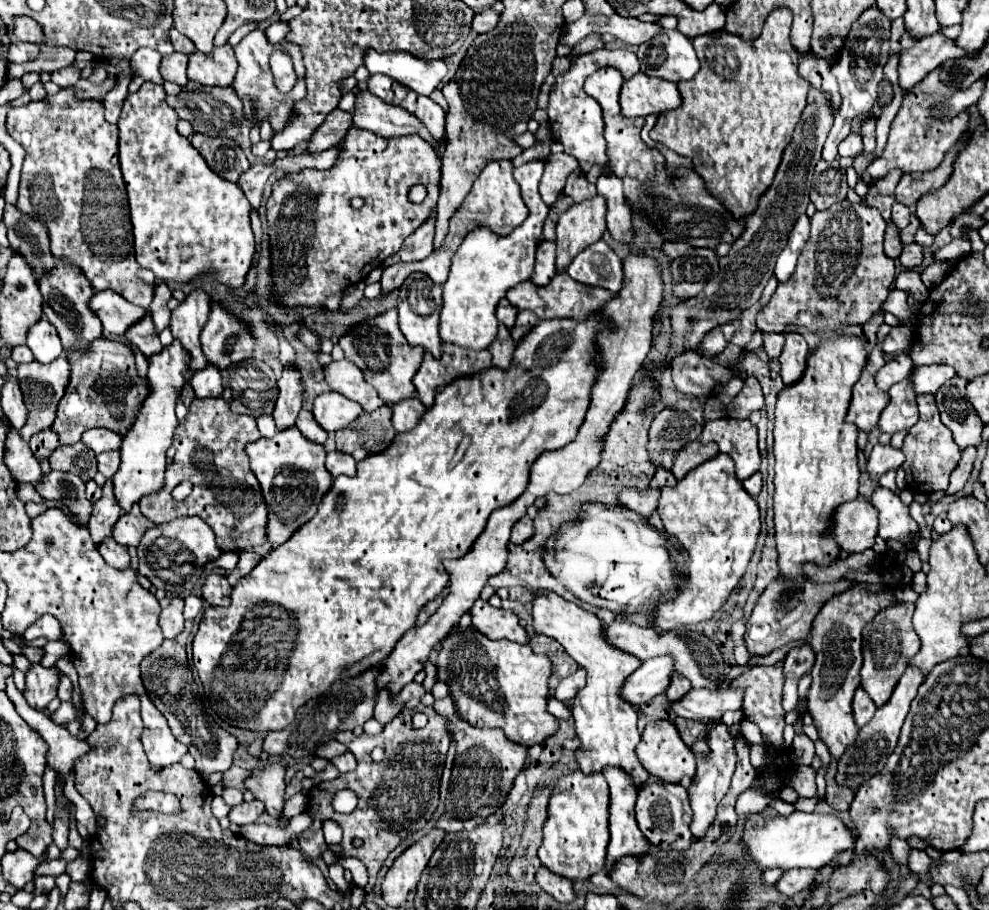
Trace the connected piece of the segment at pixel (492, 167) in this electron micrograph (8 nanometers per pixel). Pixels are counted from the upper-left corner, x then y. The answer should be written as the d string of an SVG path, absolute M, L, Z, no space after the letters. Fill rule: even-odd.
M508 159L504 161L488 161L486 167L482 169L482 173L478 175L478 179L474 181L472 191L468 193L468 197L464 199L464 203L460 205L460 209L452 215L450 219L450 231L444 239L444 245L440 249L434 249L432 255L428 255L424 261L414 261L414 263L406 263L406 265L390 265L384 269L382 273L382 293L388 293L392 289L398 289L402 285L402 281L406 279L406 275L410 275L412 271L422 271L426 275L430 275L436 283L444 283L450 271L450 259L456 253L458 245L462 243L462 237L470 231L476 229L480 225L490 227L494 233L498 235L508 235L512 233L514 227L518 227L526 217L528 217L528 207L524 205L522 197L520 197L520 187L512 177L512 163Z

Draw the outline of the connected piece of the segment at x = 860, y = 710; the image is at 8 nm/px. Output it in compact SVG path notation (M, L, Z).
M860 687L860 689L856 691L856 695L854 695L852 709L854 709L854 721L856 721L856 725L858 725L858 727L864 727L864 725L872 719L874 711L876 711L876 705L874 705L874 701L864 693L864 689Z

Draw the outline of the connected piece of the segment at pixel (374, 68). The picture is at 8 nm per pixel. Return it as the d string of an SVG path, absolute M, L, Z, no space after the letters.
M374 49L364 51L364 67L370 73L382 73L406 85L408 89L430 95L438 81L446 75L444 61L436 59L418 59L408 51L392 51L392 53L378 53Z

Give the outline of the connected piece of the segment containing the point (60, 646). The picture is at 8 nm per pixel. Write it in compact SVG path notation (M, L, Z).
M48 641L44 647L44 656L40 663L44 667L51 667L63 656L70 654L70 647L60 641Z

